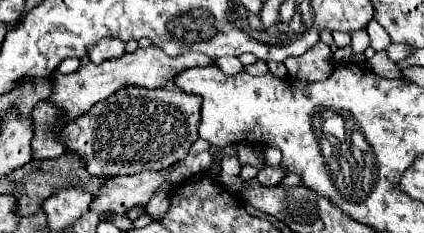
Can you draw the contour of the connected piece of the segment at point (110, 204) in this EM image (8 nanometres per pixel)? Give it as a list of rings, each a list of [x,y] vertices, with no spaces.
[[[173,168],[157,170],[157,172],[141,172],[135,176],[117,176],[107,182],[105,188],[101,188],[101,194],[93,198],[91,210],[97,210],[97,214],[103,214],[107,210],[115,214],[125,214],[129,208],[137,204],[147,204],[159,188],[165,184],[167,176],[173,172]]]

